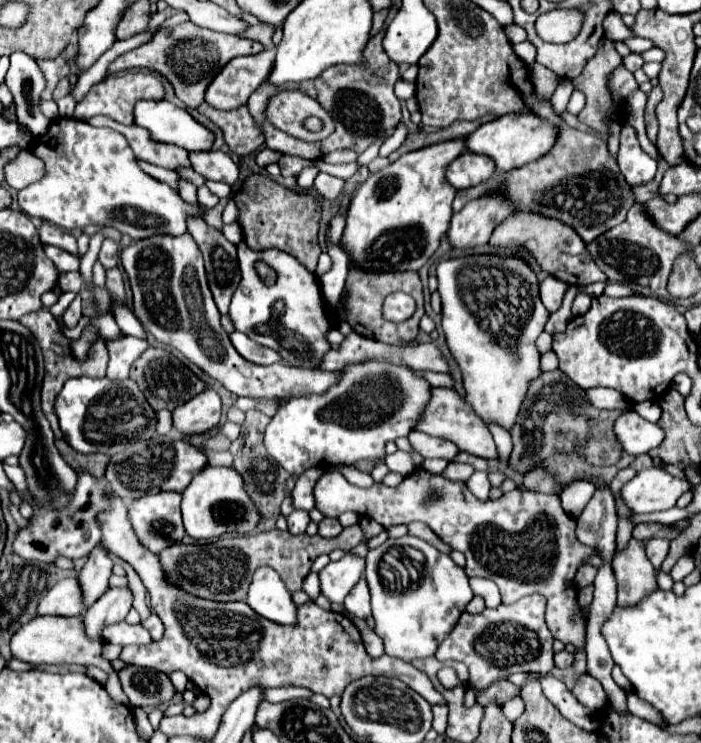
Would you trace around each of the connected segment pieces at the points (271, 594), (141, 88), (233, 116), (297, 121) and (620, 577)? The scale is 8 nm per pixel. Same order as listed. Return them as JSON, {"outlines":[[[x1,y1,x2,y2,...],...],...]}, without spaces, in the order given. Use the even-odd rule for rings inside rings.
{"outlines":[[[260,567,250,583,250,599,246,603,264,619,280,625,296,625,296,603,284,587,280,575,270,567]],[[142,71,114,73,114,75,108,75,104,81,92,85,88,95,76,107,76,119,88,121,90,117,106,115,106,117,110,117,110,119,114,119,114,121,118,121,122,125,132,125,134,123,132,107,134,107,134,103,138,99,154,99,154,101,164,99,164,89,162,89,160,77,154,75,154,73,142,73]],[[206,103,198,107,198,113,206,115,214,125,222,129,224,141,232,153,246,157,258,153,264,147,264,131,258,121,250,115,248,107,242,105,230,111,218,111]],[[284,89,284,91,276,93,268,101,266,119,276,129,280,129,296,139,302,139,302,141,322,141,334,131,332,115,328,115,328,111,324,111,324,107,320,107,320,103,316,103,316,99,312,99,310,95,306,95,298,89,292,89,292,91],[310,115,316,115,322,119,322,123,324,123,322,131,310,133,302,127,302,121]],[[630,539,628,545,614,553,614,575,618,581,618,605,634,605,642,597,646,597,650,591,654,591,656,585,656,569,646,557,644,543,638,539]]]}

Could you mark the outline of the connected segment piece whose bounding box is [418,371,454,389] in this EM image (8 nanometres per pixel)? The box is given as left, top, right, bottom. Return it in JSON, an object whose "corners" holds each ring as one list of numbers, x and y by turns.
{"corners":[[420,371,418,375,426,377,428,381,432,381,434,387,448,387,452,389,454,387,454,379,450,375,444,375,444,373,430,373,430,371]]}

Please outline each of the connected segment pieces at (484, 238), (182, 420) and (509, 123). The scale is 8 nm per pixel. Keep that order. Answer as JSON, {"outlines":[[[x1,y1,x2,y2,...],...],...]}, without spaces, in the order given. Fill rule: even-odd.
{"outlines":[[[482,195,470,201,462,211,454,213,448,239,454,247,474,247,488,243,496,225,500,225,512,211,508,207,512,199,500,199,500,195]],[[206,389,204,393,192,397,184,405,176,407,172,411,172,423,174,429,182,437,202,435,216,427,222,417,222,401,220,395,214,389]],[[508,113,490,123,480,125,472,135,466,137,466,147,468,151,492,157,496,161,498,171,512,171,544,157,556,145,556,139,558,139,558,129,546,119,534,113]]]}

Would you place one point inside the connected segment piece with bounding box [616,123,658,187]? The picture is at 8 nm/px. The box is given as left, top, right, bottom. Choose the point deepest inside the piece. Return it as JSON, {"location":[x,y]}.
{"location":[638,168]}

